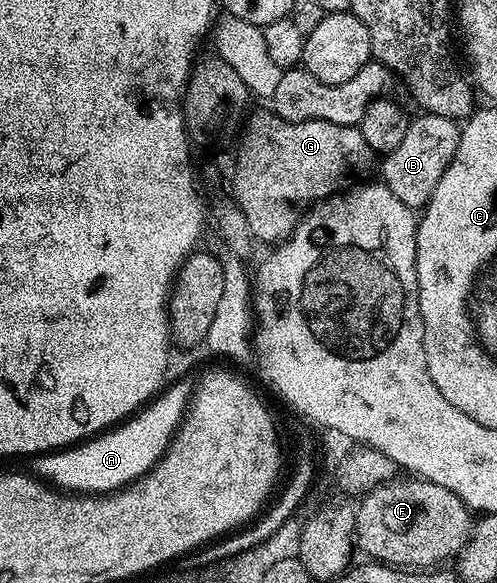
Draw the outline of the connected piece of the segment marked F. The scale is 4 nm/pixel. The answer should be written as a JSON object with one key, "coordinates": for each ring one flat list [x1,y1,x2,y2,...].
{"coordinates":[[408,479,412,481,387,481,375,487,373,490,369,490,364,496,366,496,361,505,358,505,356,509,356,533,358,534,358,545,365,549,369,553,369,558,379,559,381,562,387,563,392,567,432,567,434,563,455,558,459,554,460,550,464,548,464,544,467,543,469,535,472,534,472,526,474,524,473,514,470,512,467,505,462,503,462,499,458,495,454,495,452,491,448,491,444,487,440,487,437,484,430,483,429,481,421,481,419,479]]}

